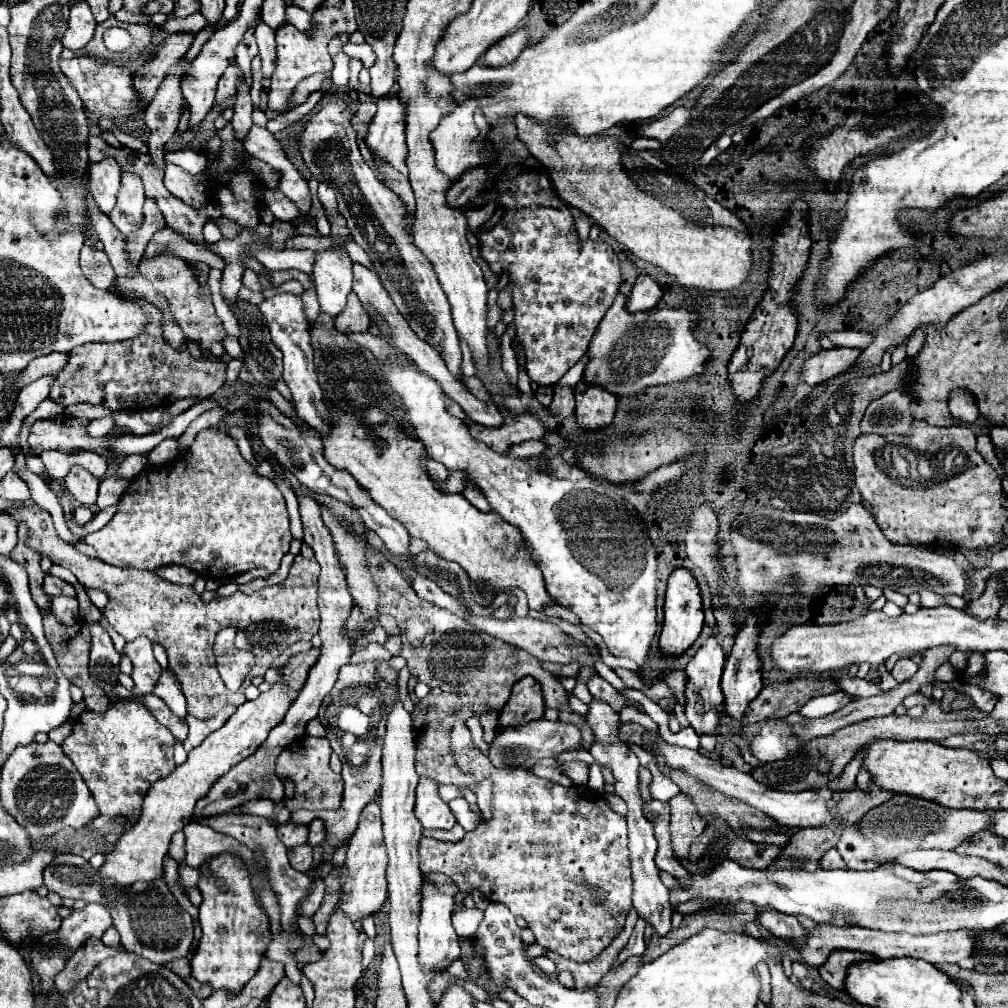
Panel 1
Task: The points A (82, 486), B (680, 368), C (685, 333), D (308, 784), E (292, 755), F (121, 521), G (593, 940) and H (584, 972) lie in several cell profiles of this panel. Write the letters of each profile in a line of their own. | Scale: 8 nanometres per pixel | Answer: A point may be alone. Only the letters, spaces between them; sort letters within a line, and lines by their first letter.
A
B C
D E
F
G
H

